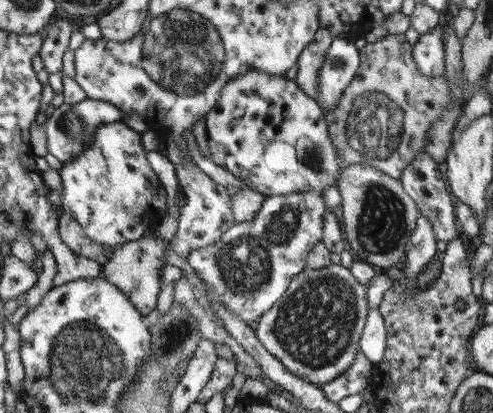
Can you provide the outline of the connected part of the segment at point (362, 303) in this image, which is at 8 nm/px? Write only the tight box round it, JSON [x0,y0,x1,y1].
[254,263,369,386]

